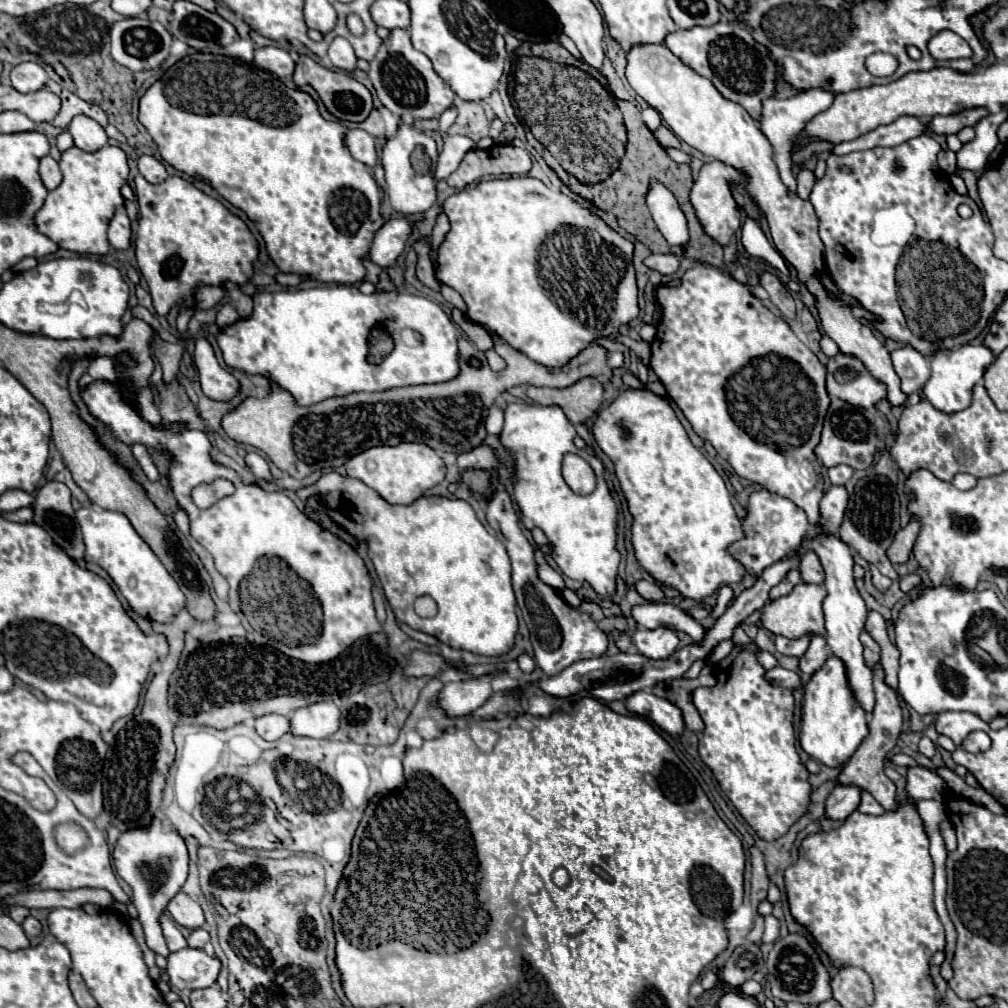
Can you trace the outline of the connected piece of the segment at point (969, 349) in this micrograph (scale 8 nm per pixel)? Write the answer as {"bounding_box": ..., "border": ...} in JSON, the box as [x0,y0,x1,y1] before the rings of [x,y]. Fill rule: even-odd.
{"bounding_box":[923,345,995,413],"border":[[[963,345],[947,351],[939,351],[931,359],[931,377],[923,385],[925,399],[931,401],[931,405],[945,413],[955,413],[965,409],[971,403],[971,391],[981,381],[985,369],[995,361],[991,355],[991,349],[987,345]]]}

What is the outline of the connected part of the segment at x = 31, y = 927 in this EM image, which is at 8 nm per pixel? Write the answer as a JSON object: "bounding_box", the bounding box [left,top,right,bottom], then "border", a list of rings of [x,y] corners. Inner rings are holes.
{"bounding_box":[21,917,43,939],"border":[[[27,917],[21,927],[23,927],[23,931],[25,931],[31,939],[33,939],[33,937],[39,937],[41,931],[43,931],[43,929],[41,929],[41,923],[39,923],[37,919],[33,919],[33,917]]]}

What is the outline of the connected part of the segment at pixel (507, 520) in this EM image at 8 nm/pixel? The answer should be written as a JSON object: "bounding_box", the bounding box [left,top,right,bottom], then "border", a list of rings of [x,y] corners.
{"bounding_box":[487,485,607,675],"border":[[[503,485],[495,489],[491,499],[487,501],[487,523],[493,529],[493,533],[503,541],[507,547],[507,553],[511,557],[513,565],[513,591],[517,597],[517,605],[523,613],[523,619],[531,633],[531,643],[535,649],[535,663],[547,673],[547,675],[559,675],[565,667],[573,665],[581,659],[601,657],[607,651],[607,635],[597,629],[597,625],[589,619],[589,615],[581,613],[579,609],[571,609],[557,591],[543,583],[537,573],[537,561],[535,561],[535,547],[527,541],[519,527],[517,513],[513,509],[511,497]]]}

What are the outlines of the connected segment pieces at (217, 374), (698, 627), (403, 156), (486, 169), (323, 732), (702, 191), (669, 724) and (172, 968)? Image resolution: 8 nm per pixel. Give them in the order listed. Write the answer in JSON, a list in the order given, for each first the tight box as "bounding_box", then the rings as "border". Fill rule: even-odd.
[{"bounding_box":[194,339,239,401],"border":[[[206,339],[195,340],[195,345],[194,364],[199,369],[203,393],[217,401],[229,401],[239,389],[237,379],[220,366],[212,346]]]},{"bounding_box":[631,603,705,641],"border":[[[645,603],[633,607],[631,615],[635,617],[637,625],[647,629],[655,629],[659,625],[671,627],[675,631],[685,631],[693,641],[702,641],[705,630],[699,621],[695,621],[687,611],[671,603]]]},{"bounding_box":[381,123,437,215],"border":[[[401,123],[399,129],[395,131],[393,137],[389,137],[381,149],[381,165],[385,169],[385,179],[387,179],[387,195],[391,199],[391,205],[395,211],[401,211],[405,215],[409,213],[419,213],[429,209],[435,203],[435,181],[433,175],[417,175],[411,167],[409,155],[413,151],[415,145],[423,145],[427,155],[431,157],[431,161],[437,161],[437,143],[433,141],[433,137],[425,135],[423,131],[417,131],[413,125],[409,123]]]},{"bounding_box":[447,145,531,187],"border":[[[493,145],[491,149],[473,149],[465,155],[463,163],[447,177],[449,185],[465,187],[479,177],[497,175],[527,175],[531,169],[531,157],[517,145]]]},{"bounding_box":[289,703,339,739],"border":[[[313,703],[289,715],[291,735],[327,739],[339,729],[339,707],[335,703]]]},{"bounding_box":[691,161,743,247],"border":[[[709,161],[701,167],[699,179],[695,181],[695,185],[691,189],[691,203],[695,207],[695,213],[705,229],[705,233],[709,237],[713,237],[717,243],[721,243],[723,247],[731,241],[731,237],[741,227],[741,211],[733,197],[733,187],[731,187],[731,185],[739,185],[741,181],[743,181],[743,173],[739,169],[725,165],[721,161]]]},{"bounding_box":[625,691,685,737],"border":[[[637,691],[637,693],[627,697],[625,707],[635,715],[641,715],[641,717],[655,721],[655,725],[659,725],[663,731],[667,731],[673,737],[681,735],[685,731],[681,711],[675,705],[671,705],[669,701],[655,697],[653,693]]]},{"bounding_box":[167,947,221,989],"border":[[[185,947],[167,957],[167,973],[177,989],[203,989],[217,981],[221,961],[205,949]]]}]

